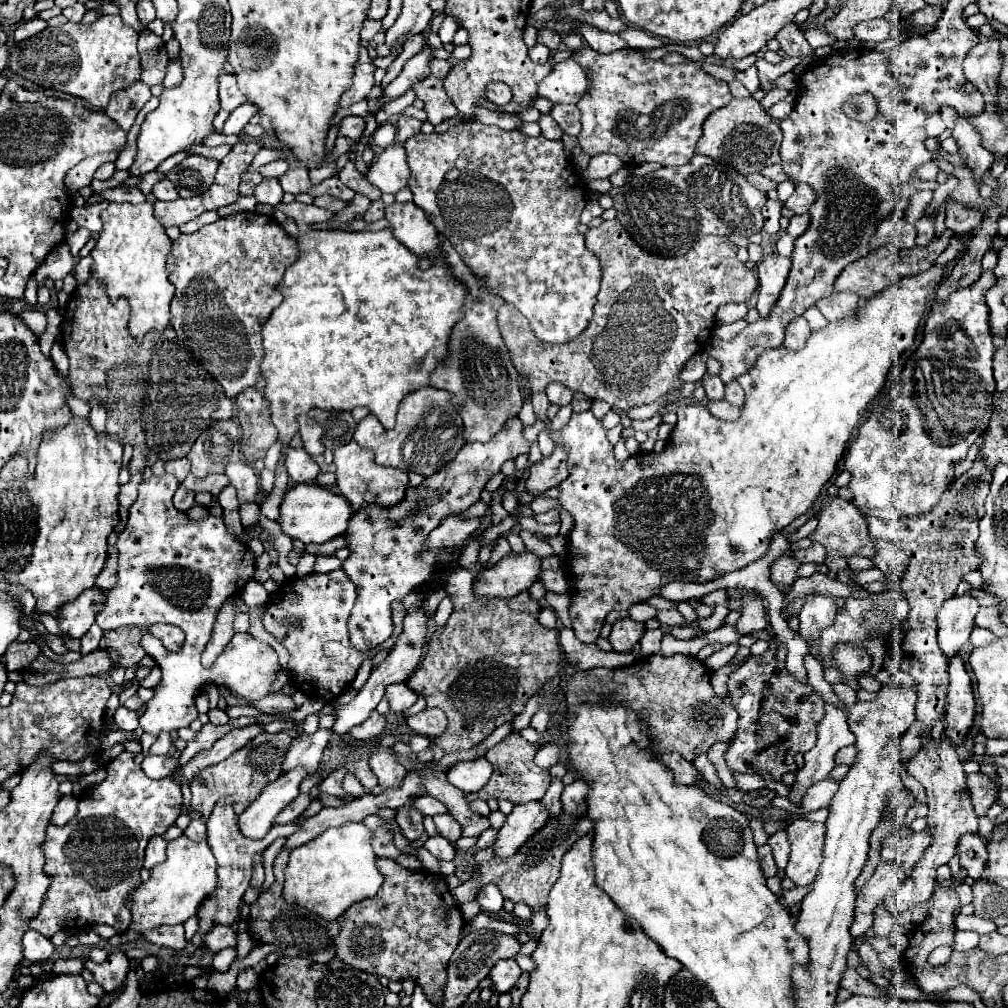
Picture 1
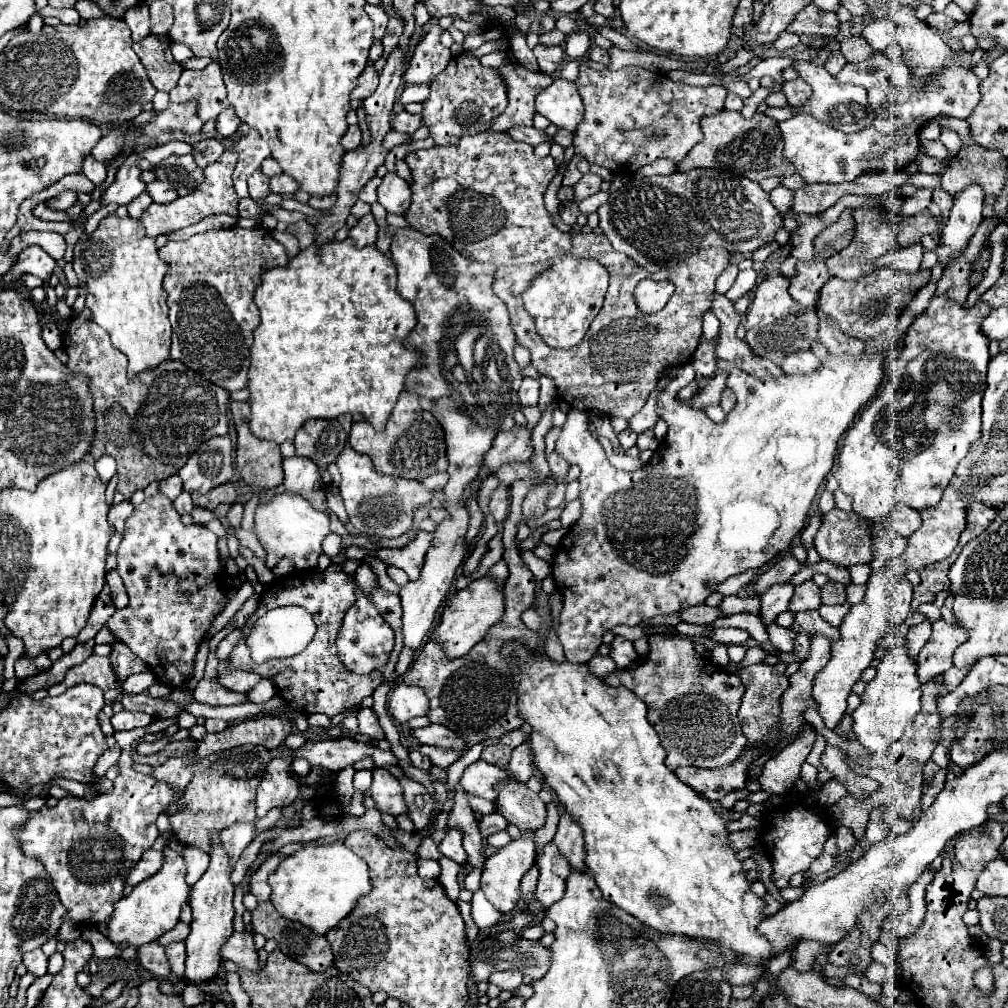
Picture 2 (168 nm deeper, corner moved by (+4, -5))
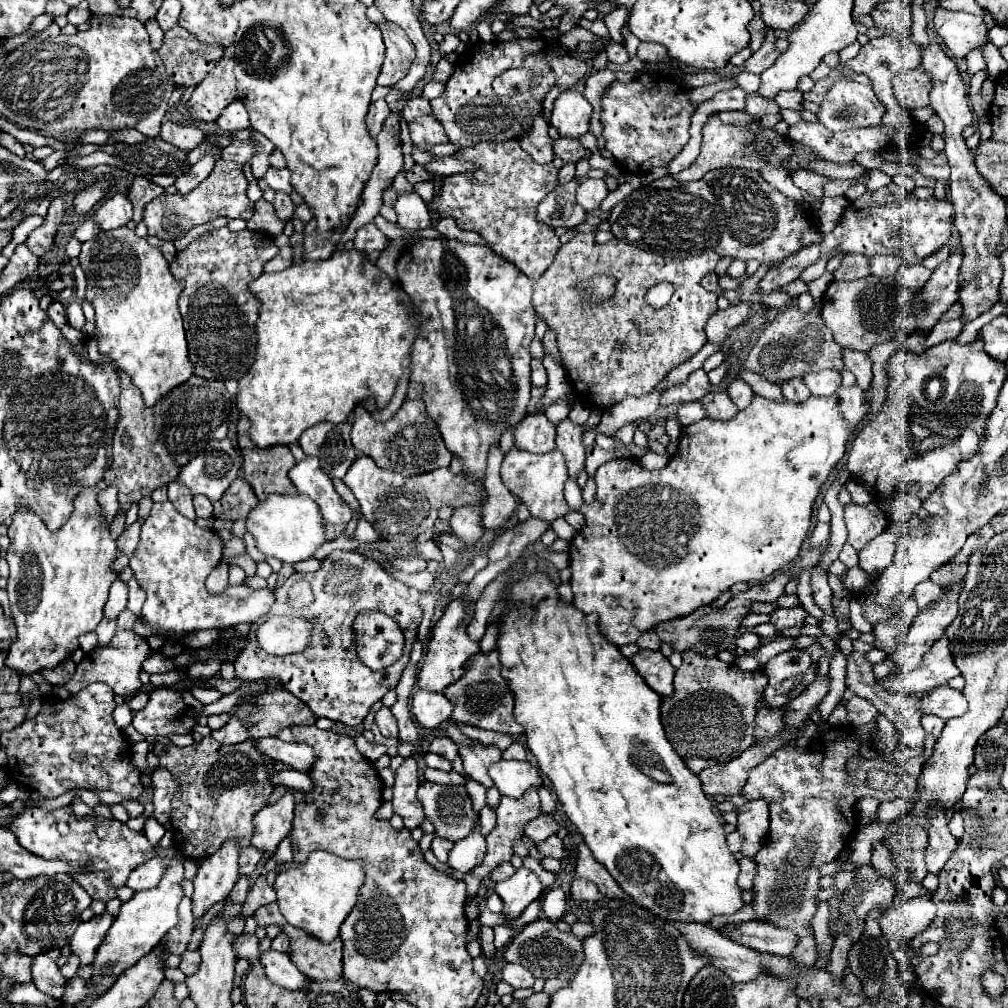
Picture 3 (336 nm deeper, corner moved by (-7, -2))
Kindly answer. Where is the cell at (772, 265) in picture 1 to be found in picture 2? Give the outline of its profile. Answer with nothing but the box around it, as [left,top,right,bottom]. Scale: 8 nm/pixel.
[746,276,818,364]

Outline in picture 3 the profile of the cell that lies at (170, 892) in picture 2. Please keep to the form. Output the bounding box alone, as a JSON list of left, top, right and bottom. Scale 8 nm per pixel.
[91,863,185,995]

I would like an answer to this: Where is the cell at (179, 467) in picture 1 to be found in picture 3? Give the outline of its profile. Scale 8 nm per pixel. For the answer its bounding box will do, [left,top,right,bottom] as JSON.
[167,481,195,519]

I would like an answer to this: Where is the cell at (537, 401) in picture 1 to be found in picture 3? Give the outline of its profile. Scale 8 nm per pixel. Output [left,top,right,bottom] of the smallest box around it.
[531,359,547,387]

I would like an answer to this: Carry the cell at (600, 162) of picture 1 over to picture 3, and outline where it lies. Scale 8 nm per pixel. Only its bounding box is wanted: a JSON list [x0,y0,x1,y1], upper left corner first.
[577,179,609,211]

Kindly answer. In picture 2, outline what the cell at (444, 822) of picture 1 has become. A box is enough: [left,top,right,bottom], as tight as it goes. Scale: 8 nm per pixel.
[440,828,466,864]

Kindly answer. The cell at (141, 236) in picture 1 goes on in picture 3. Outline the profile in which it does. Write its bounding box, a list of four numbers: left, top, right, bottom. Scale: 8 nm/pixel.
[79,225,193,405]

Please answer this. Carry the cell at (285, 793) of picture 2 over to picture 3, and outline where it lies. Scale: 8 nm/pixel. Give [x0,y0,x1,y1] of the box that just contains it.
[251,789,295,855]

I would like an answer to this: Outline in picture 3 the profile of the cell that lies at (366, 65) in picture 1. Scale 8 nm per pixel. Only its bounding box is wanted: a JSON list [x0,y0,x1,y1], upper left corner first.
[377,23,415,87]

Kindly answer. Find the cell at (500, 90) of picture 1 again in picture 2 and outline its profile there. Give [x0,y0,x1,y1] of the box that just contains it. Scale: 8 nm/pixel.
[422,54,506,146]

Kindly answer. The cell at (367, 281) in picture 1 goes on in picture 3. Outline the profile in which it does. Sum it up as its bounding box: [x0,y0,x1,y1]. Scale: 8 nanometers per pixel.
[237,249,421,447]

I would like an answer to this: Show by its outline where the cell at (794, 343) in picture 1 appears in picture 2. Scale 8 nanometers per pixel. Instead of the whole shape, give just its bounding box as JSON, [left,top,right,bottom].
[780,350,820,374]

